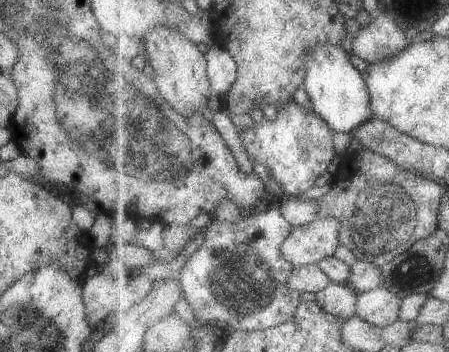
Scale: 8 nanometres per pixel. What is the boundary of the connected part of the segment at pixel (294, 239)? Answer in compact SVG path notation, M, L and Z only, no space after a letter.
M317 218L315 221L294 227L291 235L282 243L283 255L296 267L318 264L322 259L332 256L342 245L342 223L339 218Z

